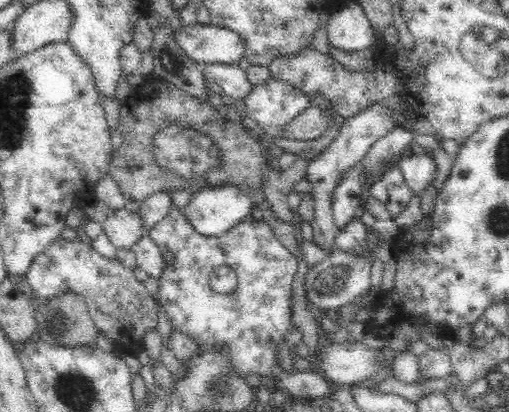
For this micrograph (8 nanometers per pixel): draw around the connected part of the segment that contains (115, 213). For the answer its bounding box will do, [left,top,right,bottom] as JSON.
[102,207,145,248]

